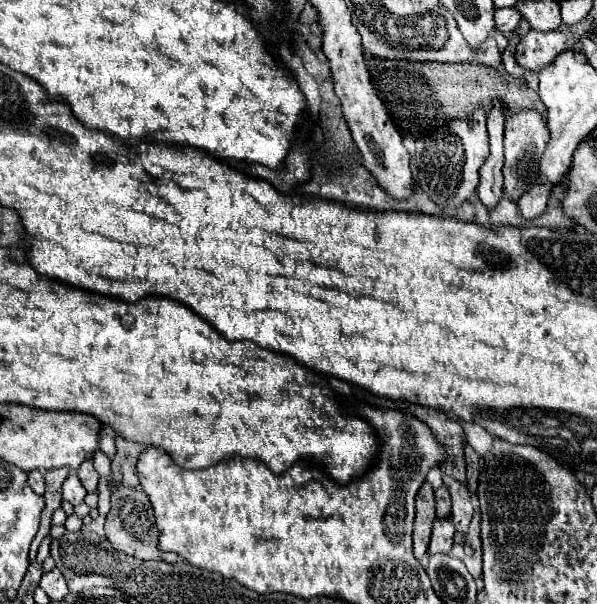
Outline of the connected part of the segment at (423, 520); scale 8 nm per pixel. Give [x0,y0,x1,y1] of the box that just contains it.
[413,483,435,561]

